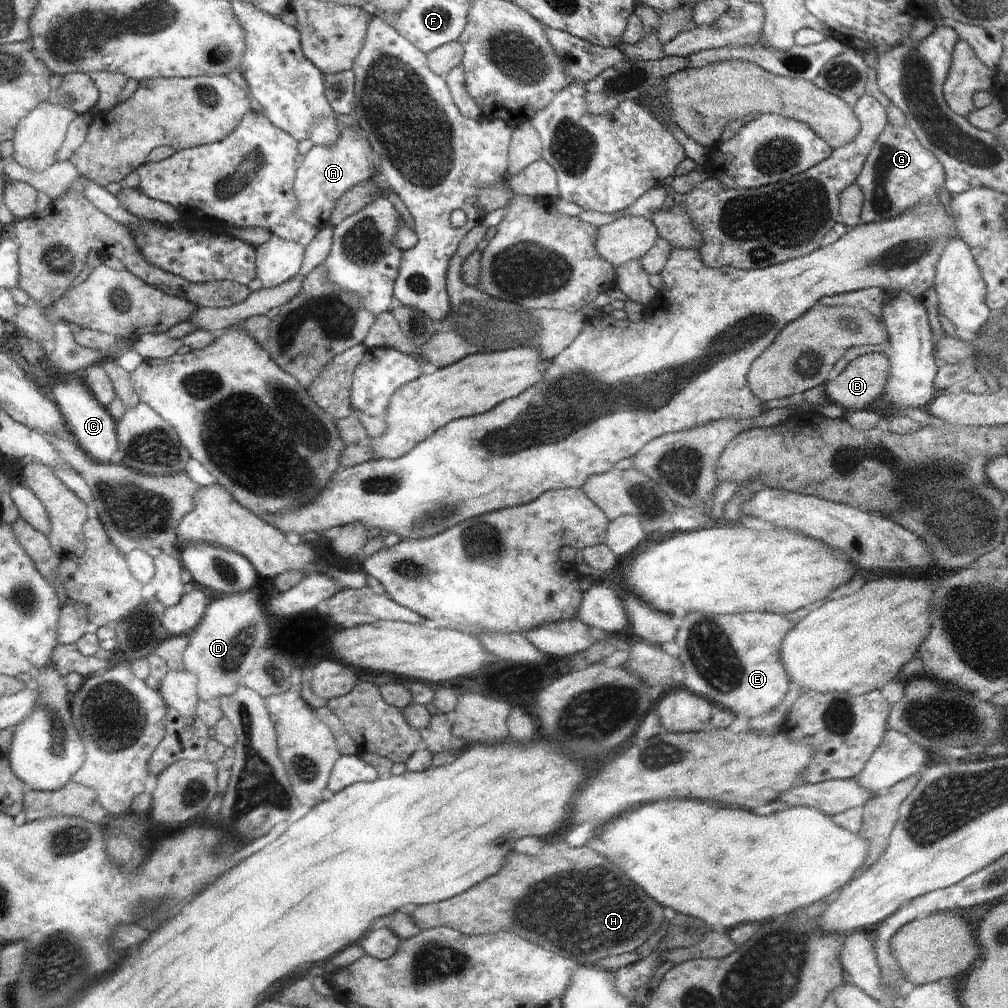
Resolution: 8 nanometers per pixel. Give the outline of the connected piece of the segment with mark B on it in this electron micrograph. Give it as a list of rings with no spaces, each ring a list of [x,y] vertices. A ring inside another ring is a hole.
[[[868,353],[846,364],[842,372],[832,373],[825,383],[829,402],[846,411],[870,408],[883,394],[883,384],[890,368],[884,353]]]

